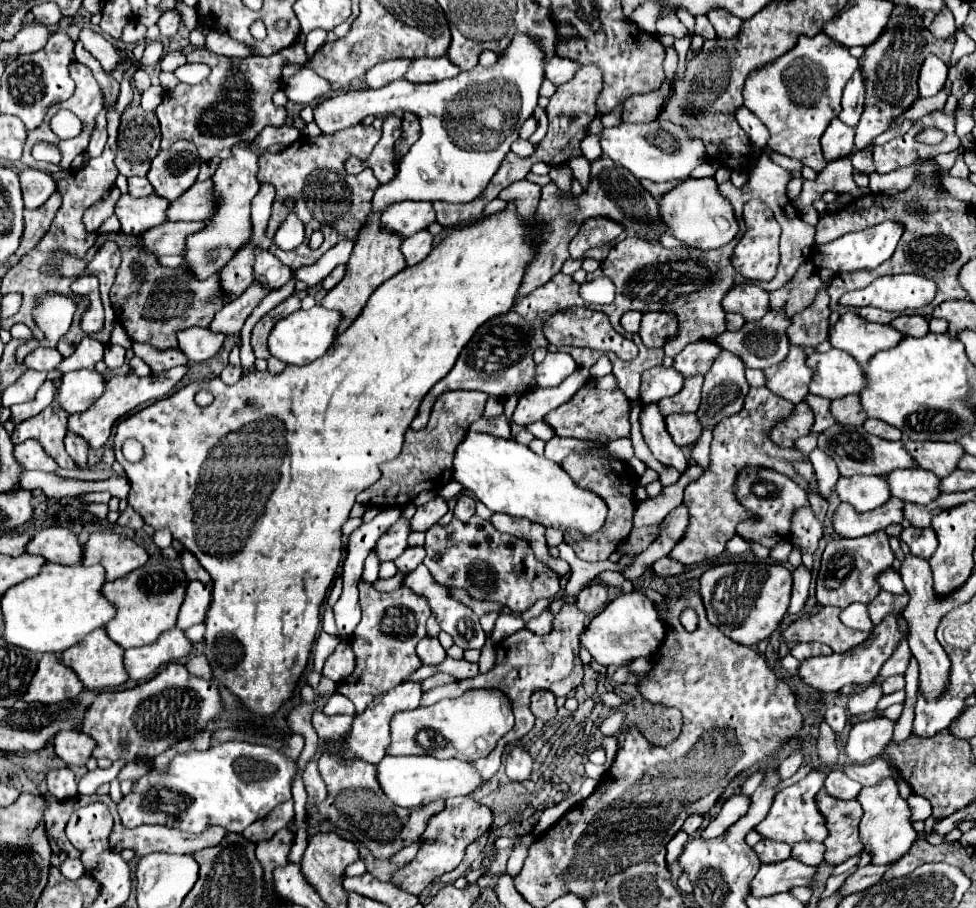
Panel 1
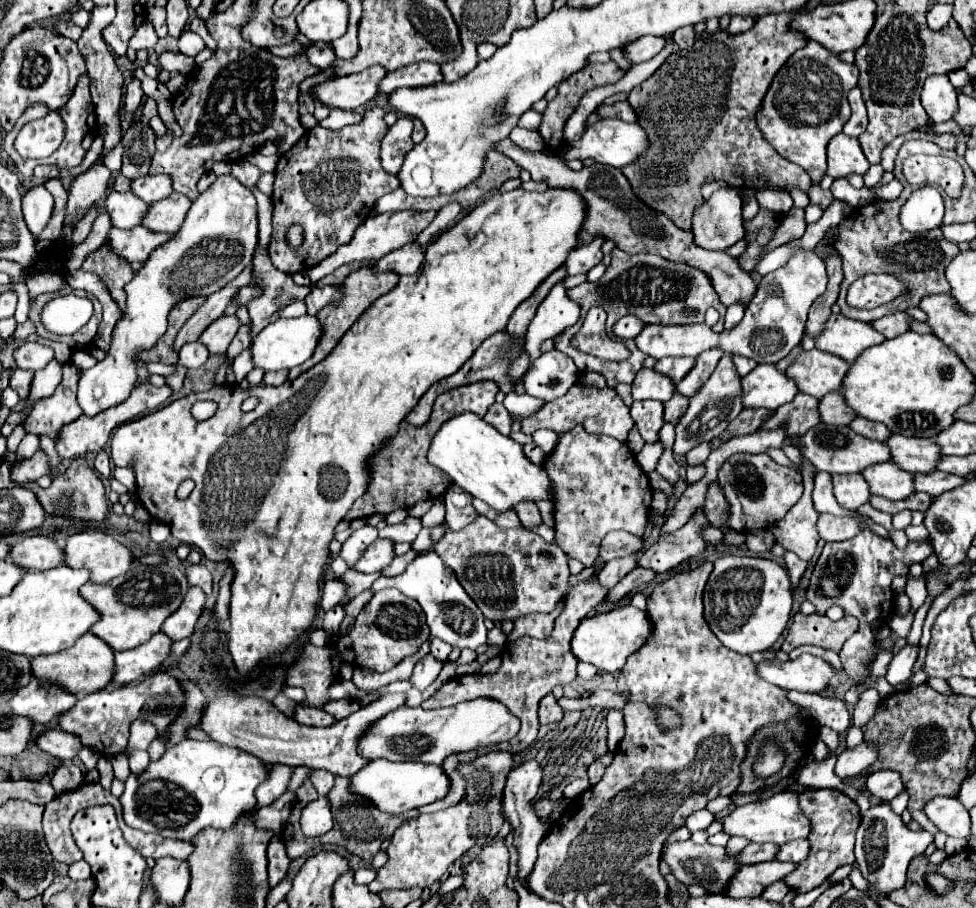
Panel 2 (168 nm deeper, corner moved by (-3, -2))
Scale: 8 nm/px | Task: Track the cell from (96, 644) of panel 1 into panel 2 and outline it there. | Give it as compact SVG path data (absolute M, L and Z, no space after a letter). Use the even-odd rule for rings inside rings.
M87 632L77 640L73 648L67 648L65 652L57 652L53 656L35 656L31 660L31 672L33 678L39 680L39 684L57 684L65 692L71 692L73 696L81 698L89 692L97 692L99 688L105 688L111 682L113 676L113 650L97 636Z

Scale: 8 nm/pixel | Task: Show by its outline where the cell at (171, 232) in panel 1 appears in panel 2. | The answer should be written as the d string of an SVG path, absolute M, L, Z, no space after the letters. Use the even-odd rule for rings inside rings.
M137 226L131 230L111 228L105 244L111 248L111 252L125 258L129 264L137 264L137 262L145 262L149 258L149 254L157 246L165 244L169 238L171 238L171 234L149 232L143 226Z

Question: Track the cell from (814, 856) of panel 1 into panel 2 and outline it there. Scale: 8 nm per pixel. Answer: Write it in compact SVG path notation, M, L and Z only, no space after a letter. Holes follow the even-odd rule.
M791 840L789 844L783 844L779 846L779 852L777 852L777 860L783 860L783 862L803 862L809 854L809 842L807 840Z

